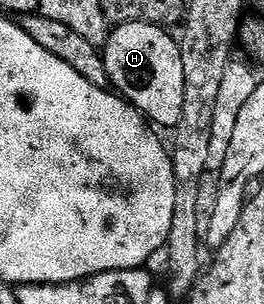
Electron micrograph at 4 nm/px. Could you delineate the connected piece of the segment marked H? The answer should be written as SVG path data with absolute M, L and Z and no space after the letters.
M119 23L111 30L104 48L110 87L141 111L151 124L167 129L178 126L184 109L182 48L179 40L170 35L173 34L169 30L147 23Z

